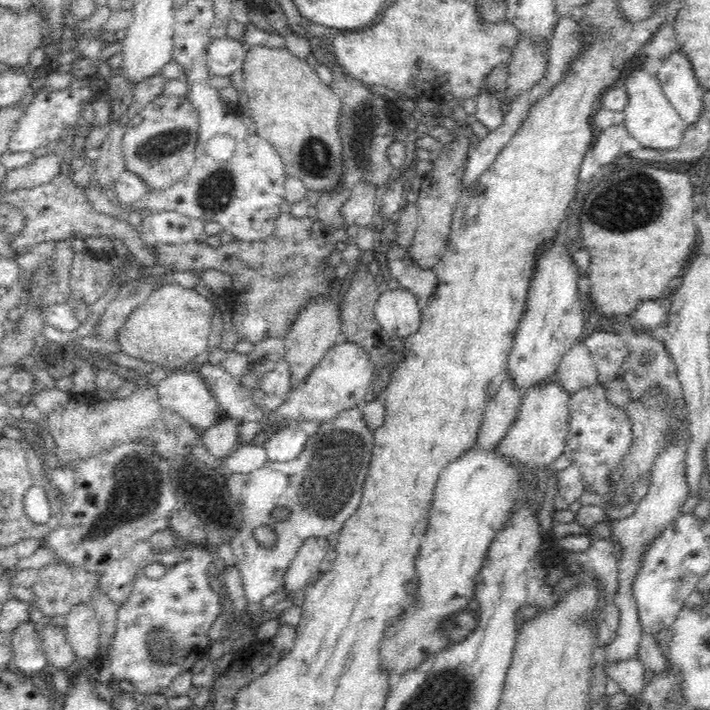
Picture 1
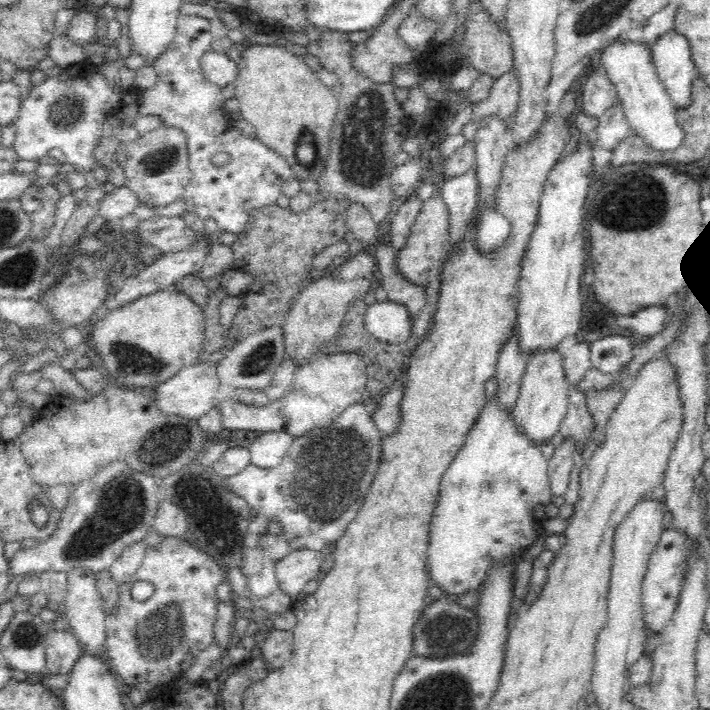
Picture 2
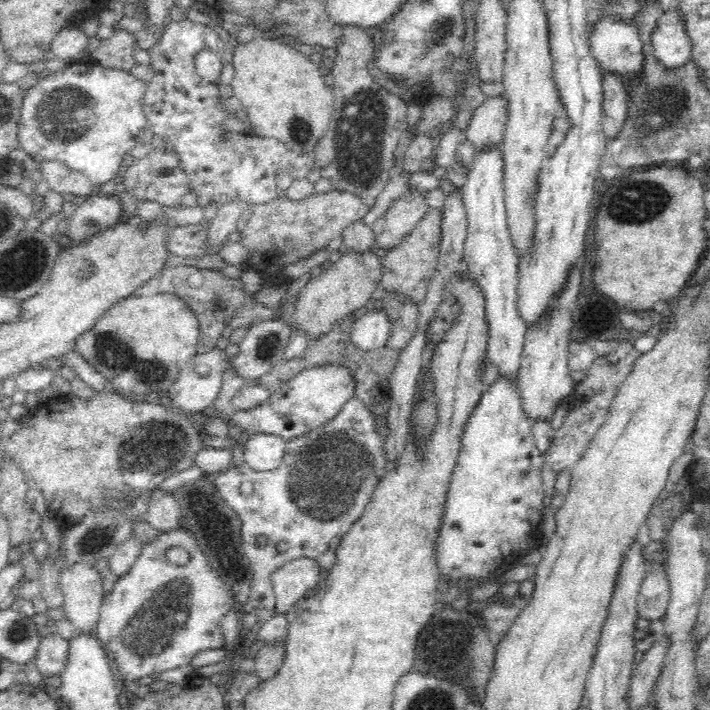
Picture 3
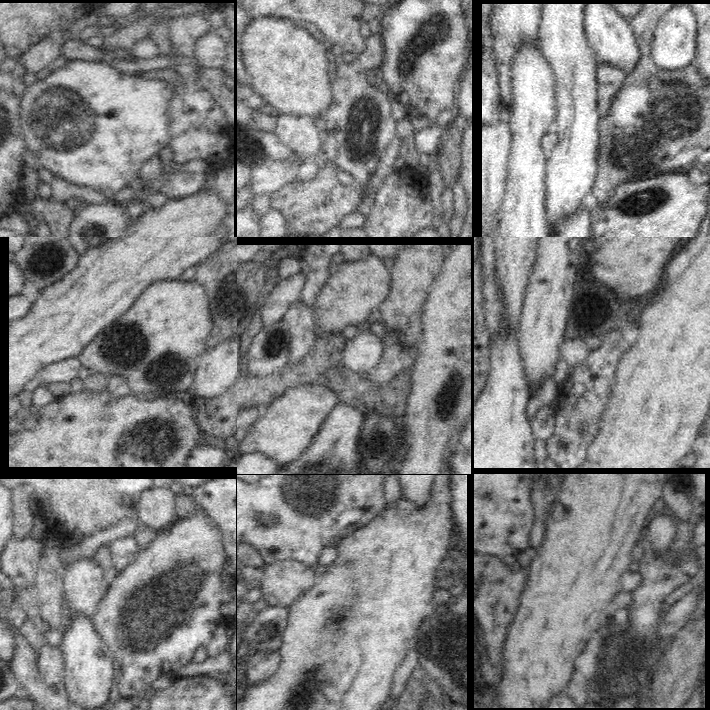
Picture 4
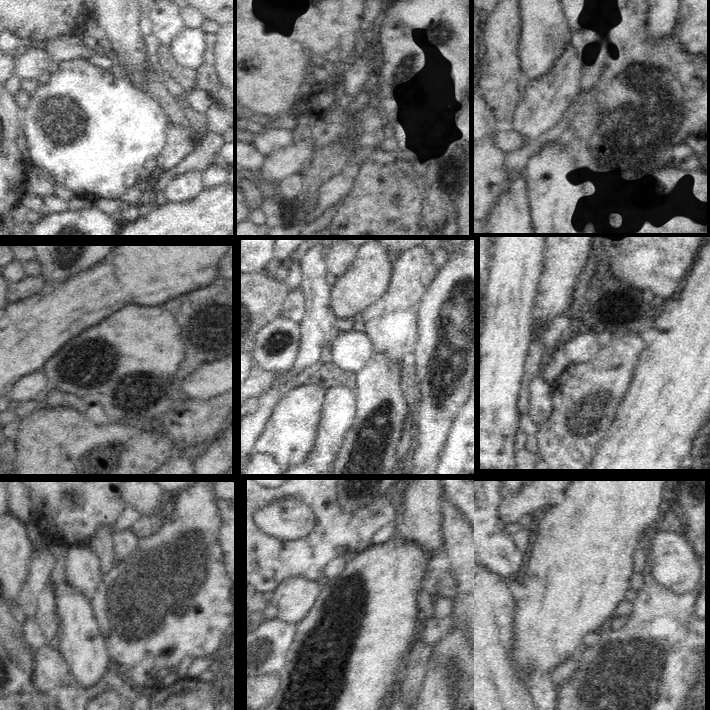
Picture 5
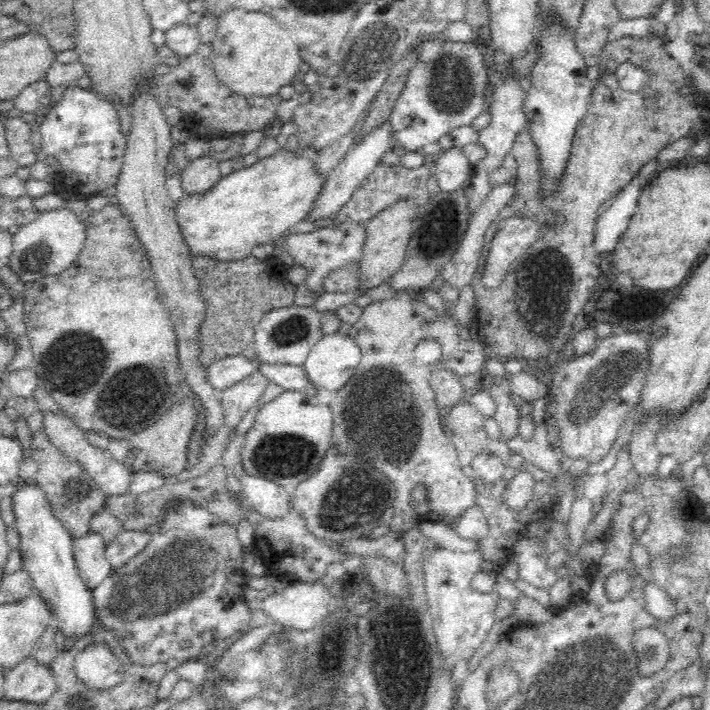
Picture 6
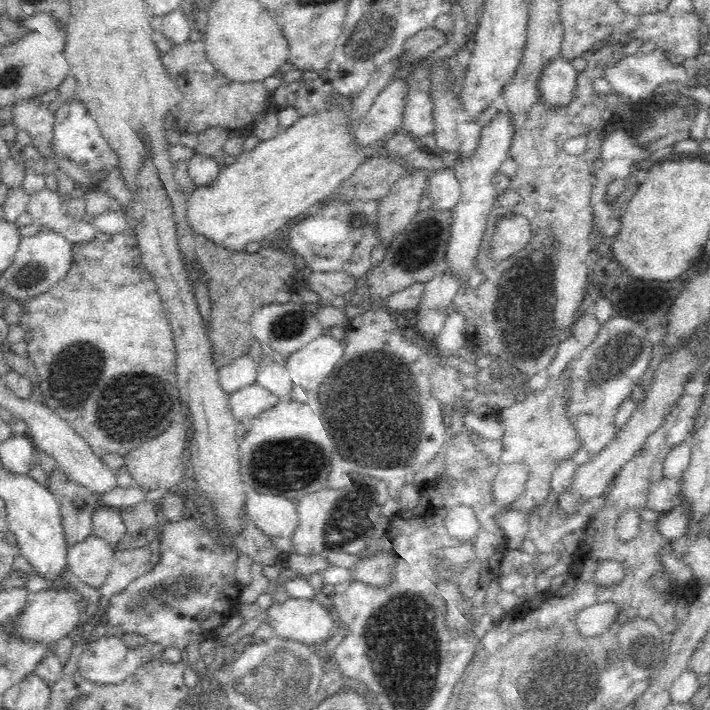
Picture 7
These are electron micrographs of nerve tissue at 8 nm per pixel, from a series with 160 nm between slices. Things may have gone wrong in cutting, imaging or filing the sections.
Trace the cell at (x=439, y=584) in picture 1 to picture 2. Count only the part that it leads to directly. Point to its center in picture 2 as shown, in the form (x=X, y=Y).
(x=492, y=501)

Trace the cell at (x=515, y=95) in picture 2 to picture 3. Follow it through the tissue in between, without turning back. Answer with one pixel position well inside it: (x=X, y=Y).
(x=487, y=125)

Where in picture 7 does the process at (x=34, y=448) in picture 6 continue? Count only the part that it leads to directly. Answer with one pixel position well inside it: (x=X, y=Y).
(x=78, y=505)

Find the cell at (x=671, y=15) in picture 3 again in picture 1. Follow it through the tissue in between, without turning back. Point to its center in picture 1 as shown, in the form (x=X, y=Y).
(x=675, y=76)

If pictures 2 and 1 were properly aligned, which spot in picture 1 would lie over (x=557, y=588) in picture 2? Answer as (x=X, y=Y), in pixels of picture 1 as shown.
(x=557, y=588)

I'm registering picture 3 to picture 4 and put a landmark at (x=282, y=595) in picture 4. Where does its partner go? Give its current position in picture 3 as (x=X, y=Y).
(x=287, y=601)

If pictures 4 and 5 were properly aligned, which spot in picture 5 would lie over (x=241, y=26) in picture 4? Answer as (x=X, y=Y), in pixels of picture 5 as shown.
(x=221, y=35)

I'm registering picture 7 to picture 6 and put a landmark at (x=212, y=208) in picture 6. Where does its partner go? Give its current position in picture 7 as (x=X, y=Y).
(x=207, y=201)

